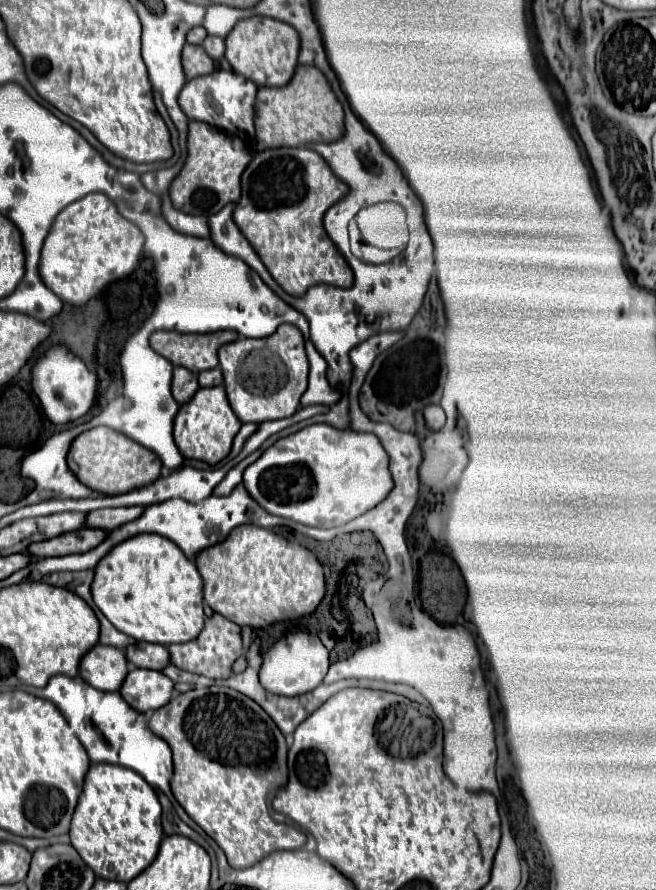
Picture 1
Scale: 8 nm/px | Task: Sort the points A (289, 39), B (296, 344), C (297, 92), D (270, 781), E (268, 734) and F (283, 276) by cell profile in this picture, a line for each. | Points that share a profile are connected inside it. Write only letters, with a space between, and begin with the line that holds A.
A
B
C
D E
F

